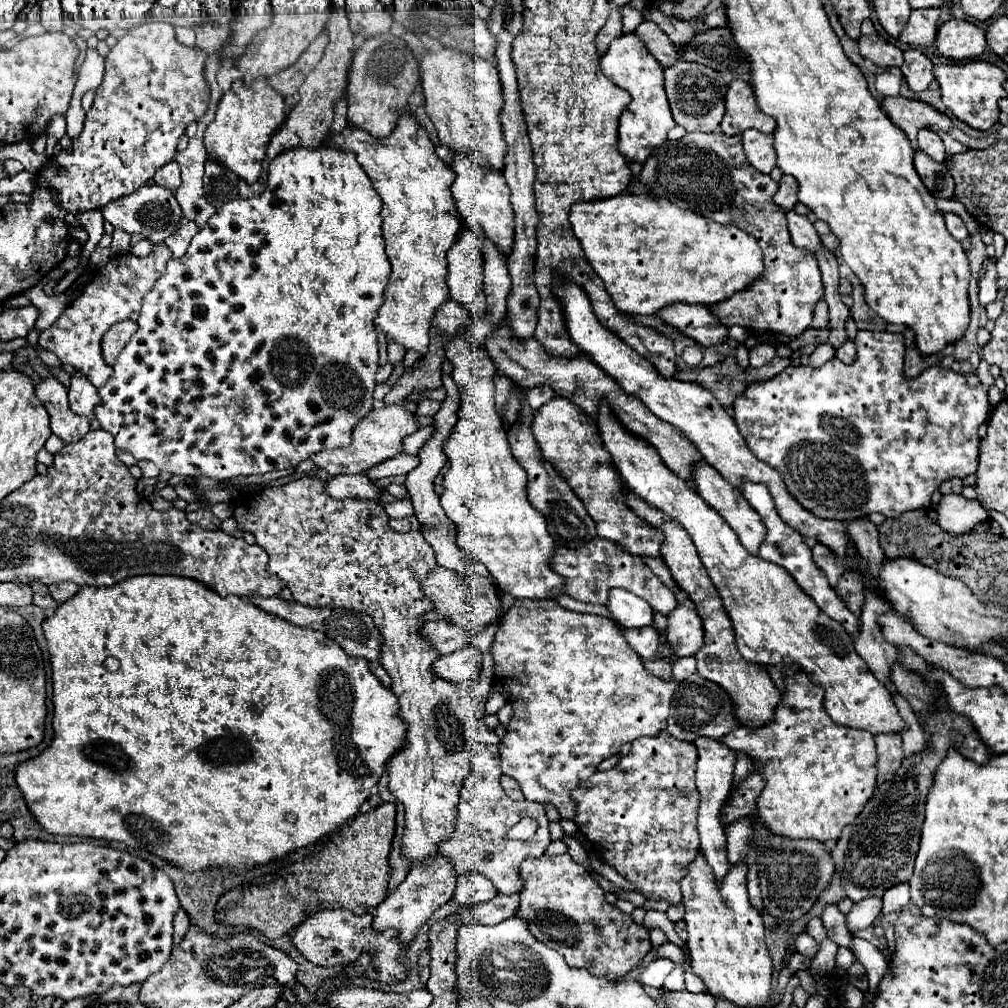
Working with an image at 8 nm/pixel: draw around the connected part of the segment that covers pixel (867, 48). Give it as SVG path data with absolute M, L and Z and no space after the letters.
M870 20L862 22L862 34L858 38L858 44L860 44L860 54L872 60L876 66L890 68L890 66L902 66L904 62L902 50L890 44L884 36L880 36Z

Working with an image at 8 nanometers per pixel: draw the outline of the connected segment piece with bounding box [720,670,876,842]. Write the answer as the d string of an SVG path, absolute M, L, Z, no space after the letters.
M798 670L784 680L786 694L776 708L776 720L756 730L738 726L720 738L728 748L736 752L746 752L754 758L766 778L766 786L758 796L758 816L768 824L774 834L784 838L812 838L820 842L836 840L844 826L852 824L870 800L876 788L876 744L874 736L866 730L854 730L838 726L830 720L824 710L824 690L822 686L810 682L810 678Z

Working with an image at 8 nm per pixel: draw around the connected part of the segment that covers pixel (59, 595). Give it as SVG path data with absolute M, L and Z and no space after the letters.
M62 582L58 586L50 586L50 594L54 596L56 602L66 602L68 598L72 598L78 592L78 586L74 582Z

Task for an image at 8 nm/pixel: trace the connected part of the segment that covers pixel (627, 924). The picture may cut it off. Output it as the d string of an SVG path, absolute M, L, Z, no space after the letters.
M570 854L562 856L548 856L542 858L528 858L520 866L520 876L524 880L524 888L520 892L520 908L516 912L518 918L524 918L528 922L530 932L552 950L560 952L564 960L574 968L586 968L594 976L610 978L610 982L622 980L630 970L640 966L642 958L650 952L650 934L642 924L636 924L630 916L626 916L622 910L618 910L614 904L606 902L604 890L600 884L580 866L576 864Z

